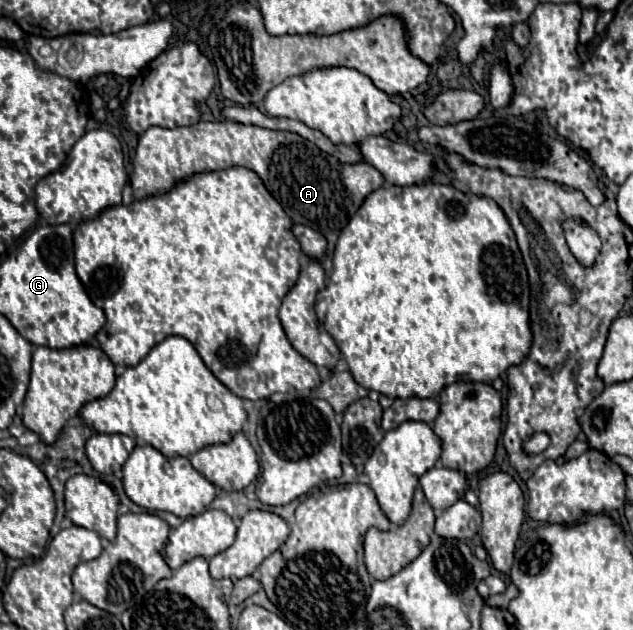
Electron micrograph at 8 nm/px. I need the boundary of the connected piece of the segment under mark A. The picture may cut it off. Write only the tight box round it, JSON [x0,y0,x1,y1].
[130,122,384,250]

